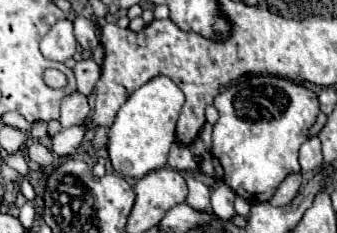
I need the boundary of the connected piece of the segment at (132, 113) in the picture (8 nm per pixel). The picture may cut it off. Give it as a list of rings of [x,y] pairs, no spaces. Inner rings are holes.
[[[165,75],[153,77],[139,87],[119,109],[113,127],[109,129],[109,159],[113,169],[123,177],[141,179],[149,171],[155,171],[167,163],[171,145],[175,143],[175,123],[185,103],[183,91]]]

